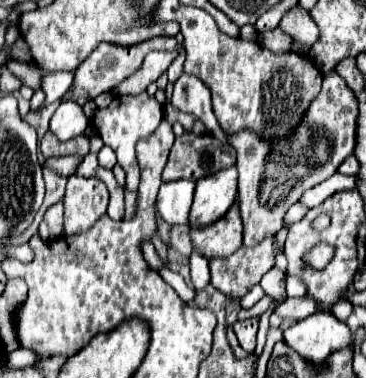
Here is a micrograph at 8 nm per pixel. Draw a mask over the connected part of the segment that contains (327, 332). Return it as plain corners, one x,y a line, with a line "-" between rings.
320,312
286,328
284,342
306,360
322,362
330,352
348,346
350,330
332,314

